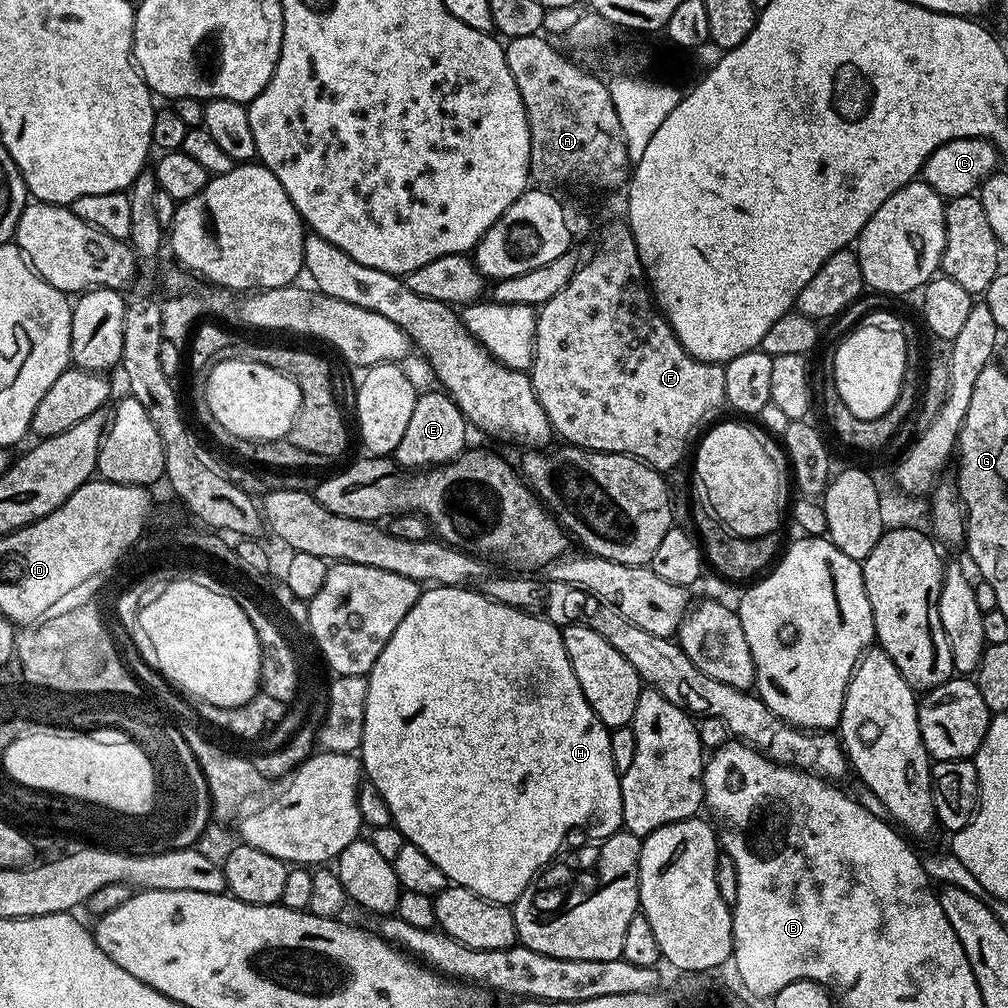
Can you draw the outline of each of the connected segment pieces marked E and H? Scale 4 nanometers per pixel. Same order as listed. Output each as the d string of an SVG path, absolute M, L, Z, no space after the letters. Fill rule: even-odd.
M443 390L421 391L414 402L414 414L406 425L406 434L398 442L394 460L404 470L427 470L437 464L447 464L465 451L470 425L460 413L460 407Z
M468 586L429 588L432 588L429 592L428 589L421 591L410 614L398 622L398 630L390 634L390 642L386 642L382 654L378 654L378 662L374 662L367 674L366 718L358 759L367 783L378 786L378 794L386 798L392 824L404 835L407 843L418 846L418 850L422 850L422 854L426 854L426 858L430 858L430 862L434 862L434 866L438 866L438 870L442 870L442 874L446 874L455 887L511 906L516 903L522 890L526 890L528 883L552 863L568 832L581 828L586 835L592 836L588 838L599 842L624 828L621 773L614 766L614 758L610 758L612 734L598 714L594 714L590 702L586 702L586 694L582 694L582 686L578 686L578 678L574 678L564 637L557 625L541 616L489 600L483 591L471 592L473 589Z

